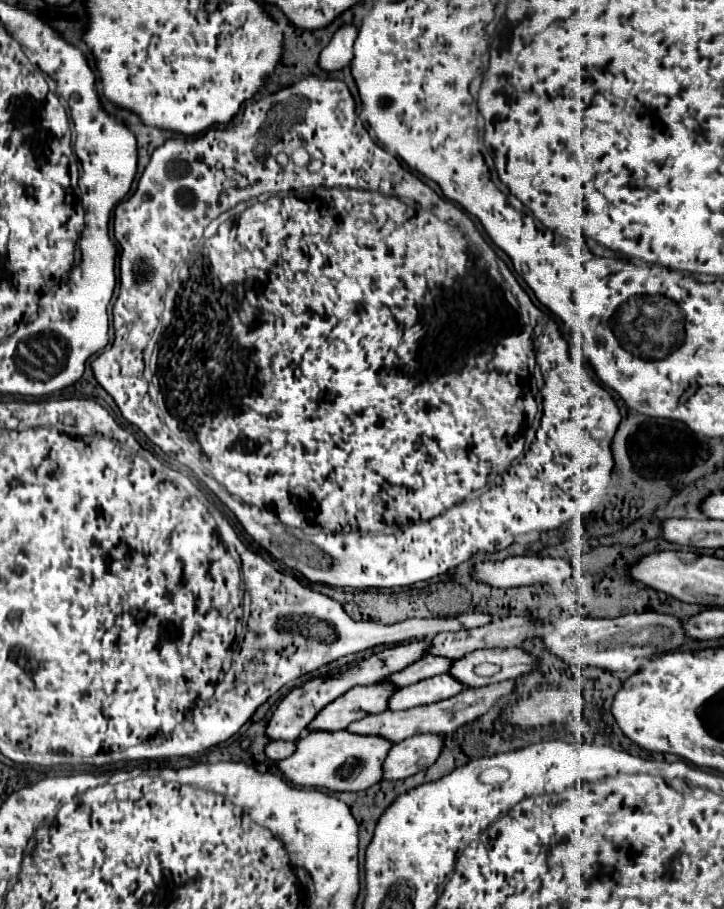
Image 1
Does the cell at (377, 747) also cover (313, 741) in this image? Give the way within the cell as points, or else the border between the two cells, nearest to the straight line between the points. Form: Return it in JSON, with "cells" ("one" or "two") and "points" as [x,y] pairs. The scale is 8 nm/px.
{"cells":"one","points":[[345,746]]}

